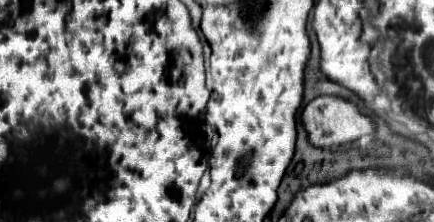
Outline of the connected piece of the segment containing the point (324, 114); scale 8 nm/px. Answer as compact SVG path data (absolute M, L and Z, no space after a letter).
M316 97L300 113L300 121L308 133L308 143L320 149L334 149L352 143L364 135L374 135L374 123L370 117L362 115L358 107L340 97Z

